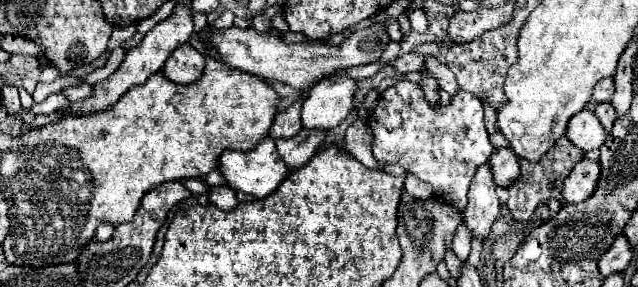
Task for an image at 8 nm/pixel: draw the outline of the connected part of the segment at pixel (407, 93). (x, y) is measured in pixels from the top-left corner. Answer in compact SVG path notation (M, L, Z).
M400 80L380 94L378 106L372 112L372 116L368 118L368 124L370 124L372 136L374 136L372 152L374 152L376 160L380 160L382 164L402 166L404 170L412 172L420 180L428 182L434 188L434 196L456 206L460 212L466 208L468 186L470 186L476 170L480 168L480 164L486 164L490 160L490 154L494 152L494 146L488 140L488 132L486 132L484 120L482 120L482 102L474 94L458 90L452 96L450 104L432 106L432 104L426 104L426 96L422 96L420 84Z

